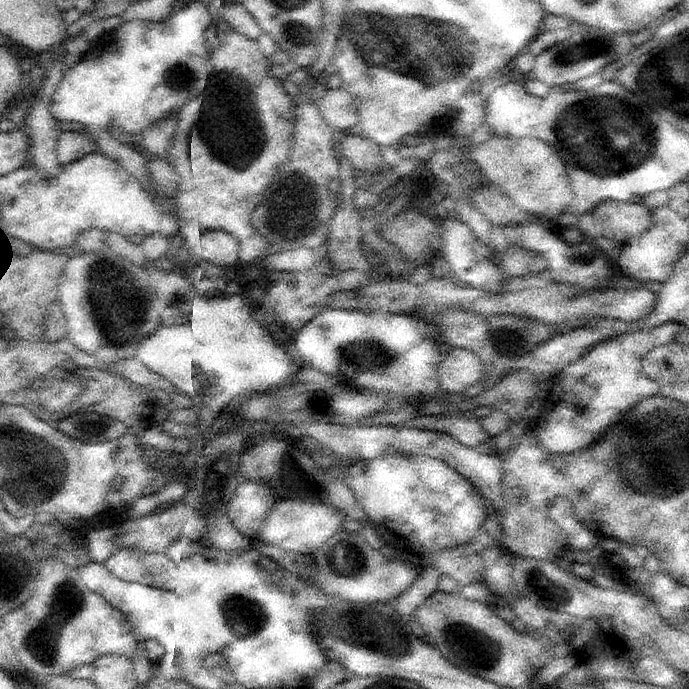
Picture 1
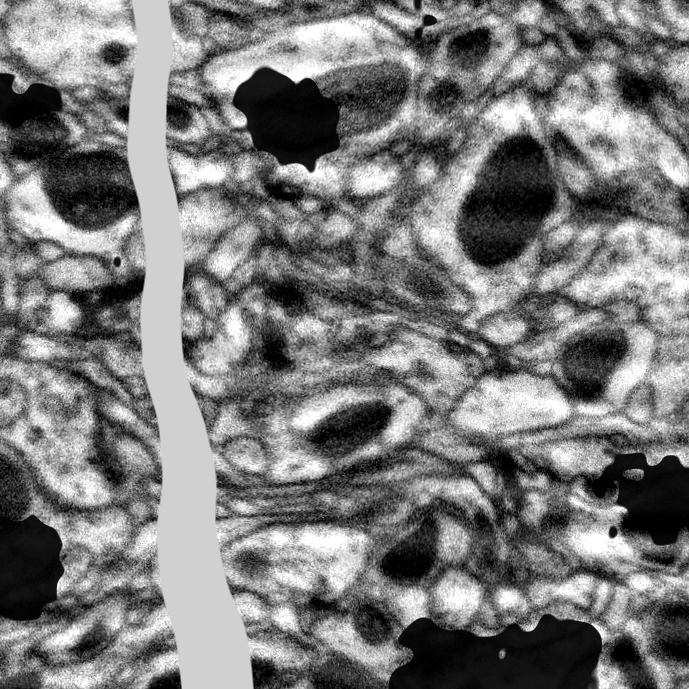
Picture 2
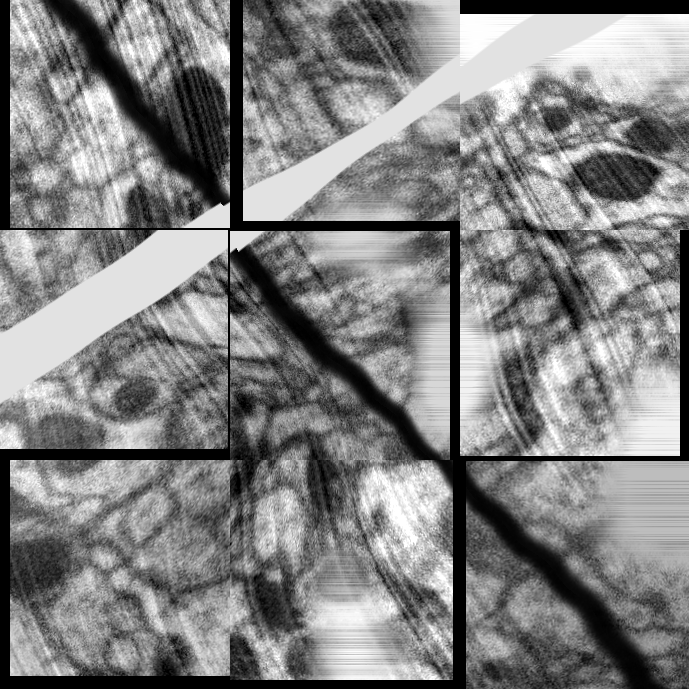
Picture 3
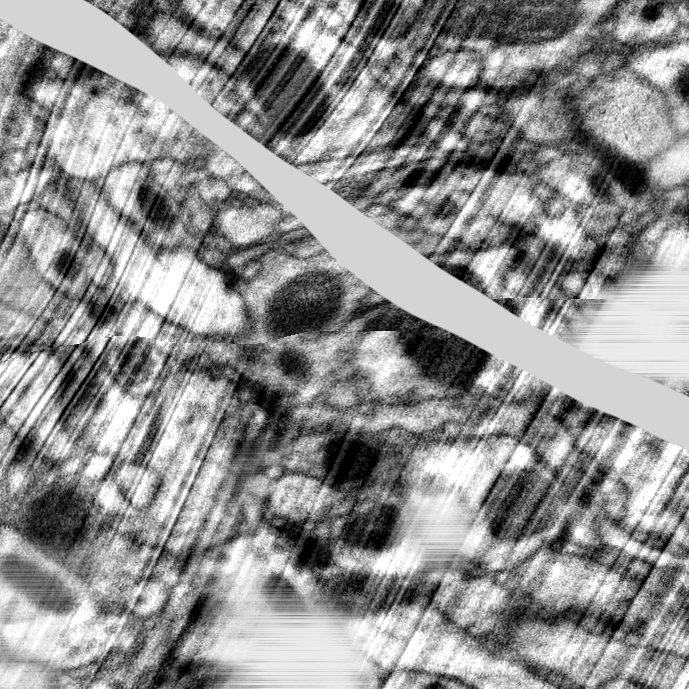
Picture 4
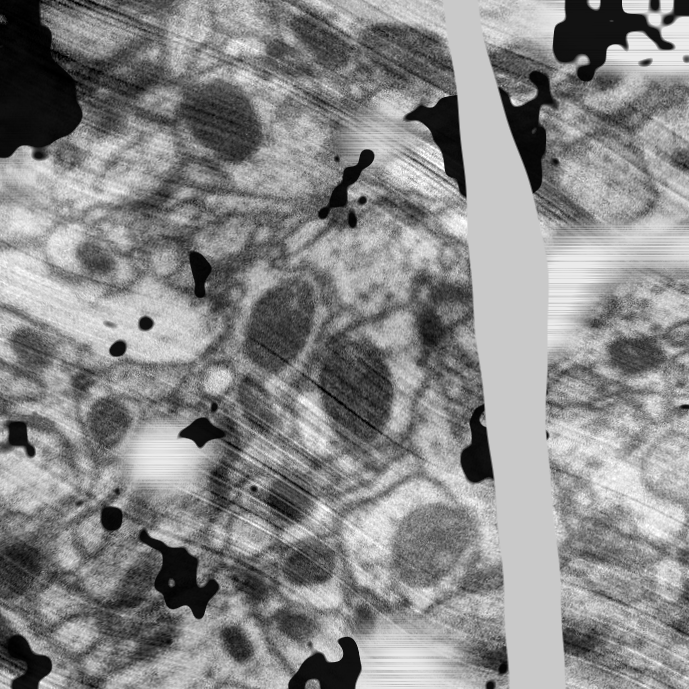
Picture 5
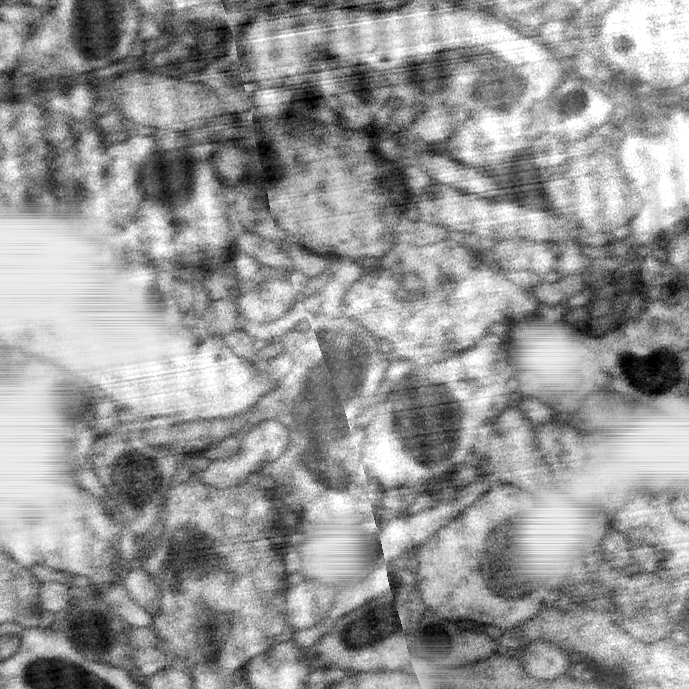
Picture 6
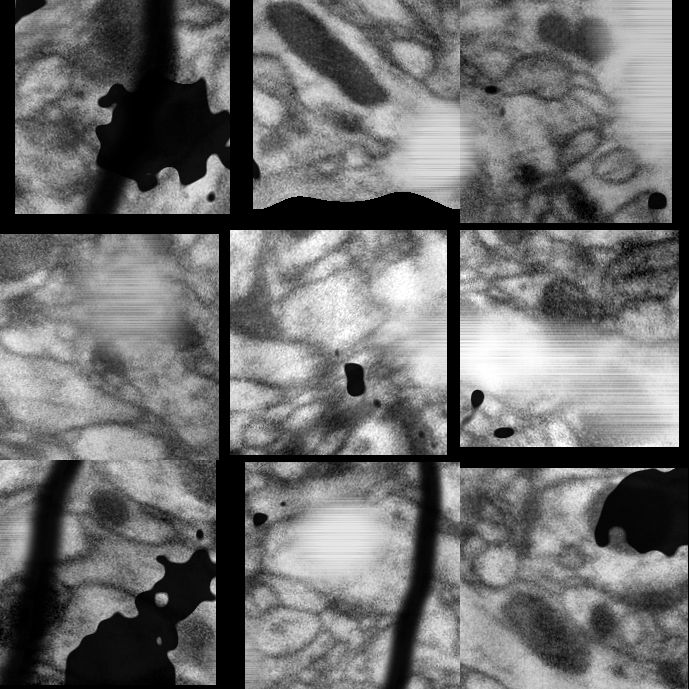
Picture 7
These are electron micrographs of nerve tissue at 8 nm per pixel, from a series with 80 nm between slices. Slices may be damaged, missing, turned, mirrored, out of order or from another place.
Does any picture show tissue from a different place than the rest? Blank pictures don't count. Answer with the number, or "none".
none

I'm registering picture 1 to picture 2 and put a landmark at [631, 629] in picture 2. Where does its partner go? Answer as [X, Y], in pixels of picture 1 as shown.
[64, 576]

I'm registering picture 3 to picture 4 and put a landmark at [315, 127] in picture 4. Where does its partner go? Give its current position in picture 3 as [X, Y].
[220, 167]

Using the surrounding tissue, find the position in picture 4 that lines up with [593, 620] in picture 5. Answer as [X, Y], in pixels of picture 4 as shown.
[622, 602]

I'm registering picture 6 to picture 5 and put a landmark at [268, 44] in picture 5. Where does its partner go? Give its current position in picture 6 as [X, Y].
[299, 86]

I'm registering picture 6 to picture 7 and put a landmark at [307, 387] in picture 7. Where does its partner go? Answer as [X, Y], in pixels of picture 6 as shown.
[589, 254]

